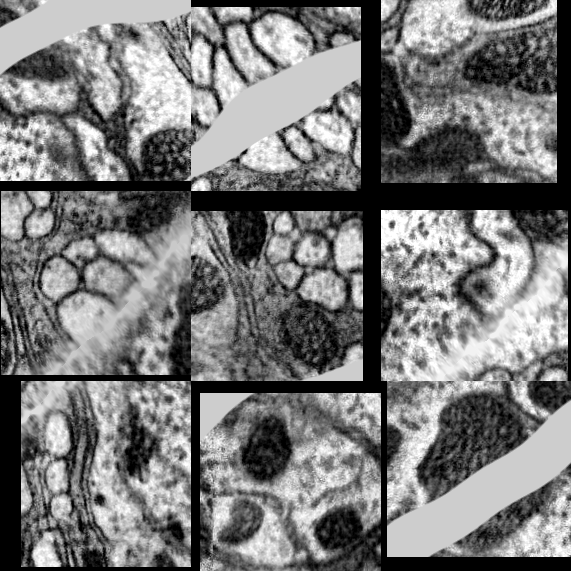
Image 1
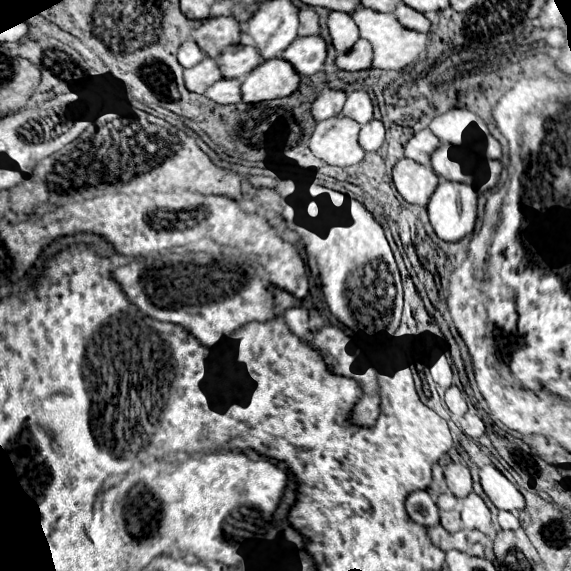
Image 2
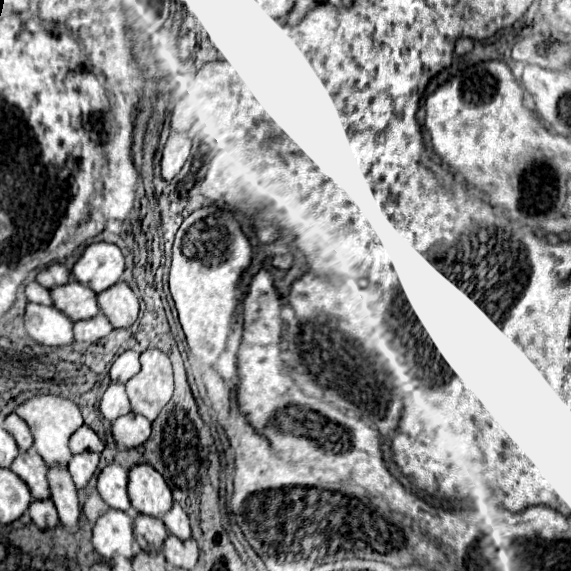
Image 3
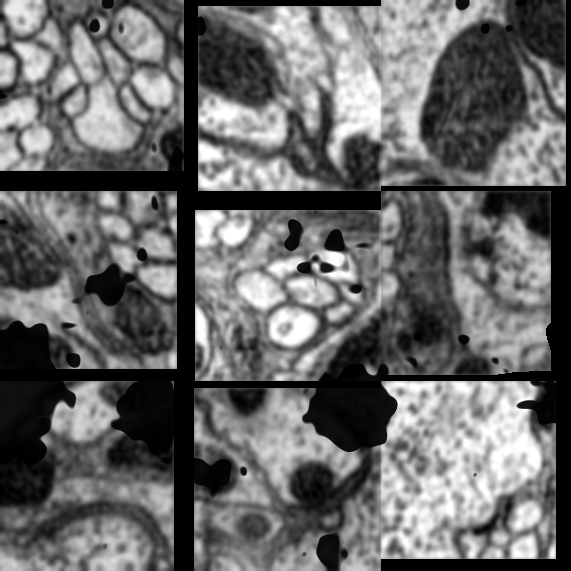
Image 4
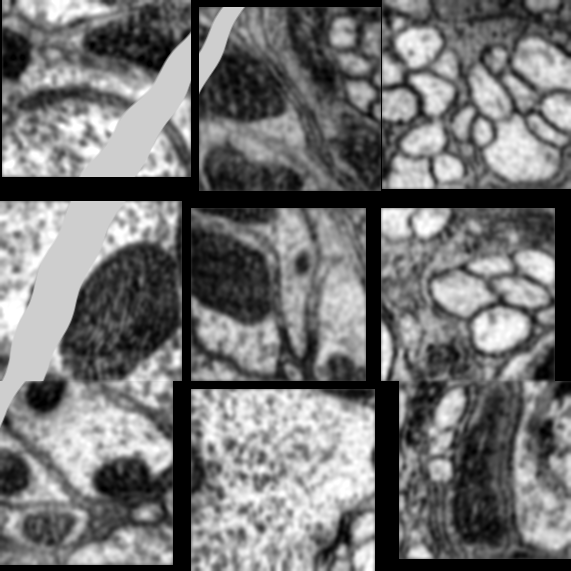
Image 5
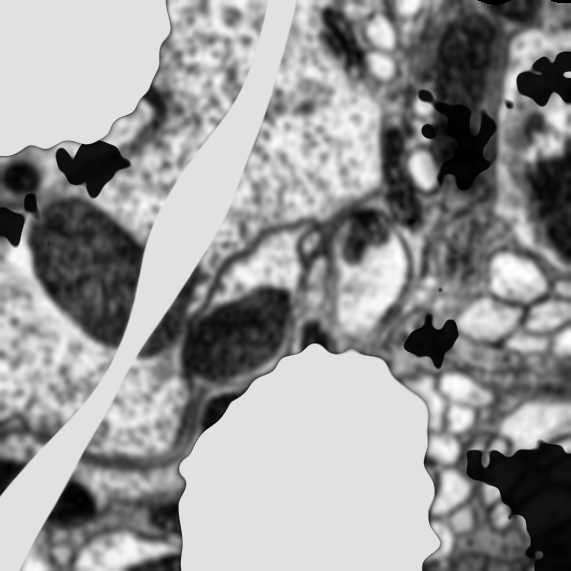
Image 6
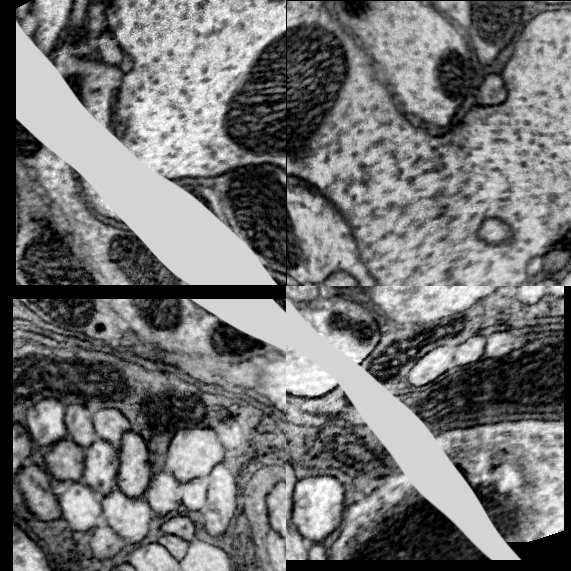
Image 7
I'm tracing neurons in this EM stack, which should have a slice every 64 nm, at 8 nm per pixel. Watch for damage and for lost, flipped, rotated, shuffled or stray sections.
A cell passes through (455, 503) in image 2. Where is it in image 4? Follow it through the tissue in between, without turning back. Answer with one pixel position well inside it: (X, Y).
(501, 538)

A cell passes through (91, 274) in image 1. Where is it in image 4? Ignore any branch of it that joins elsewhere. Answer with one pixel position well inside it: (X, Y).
(308, 291)

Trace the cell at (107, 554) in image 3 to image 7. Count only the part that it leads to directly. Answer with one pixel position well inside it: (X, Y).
(81, 507)

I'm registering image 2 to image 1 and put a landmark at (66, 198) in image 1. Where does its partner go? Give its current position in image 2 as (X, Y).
(381, 105)

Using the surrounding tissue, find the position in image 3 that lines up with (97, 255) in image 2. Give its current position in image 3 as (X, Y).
(408, 453)

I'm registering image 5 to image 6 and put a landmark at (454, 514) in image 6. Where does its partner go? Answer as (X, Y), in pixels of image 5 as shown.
(448, 71)

